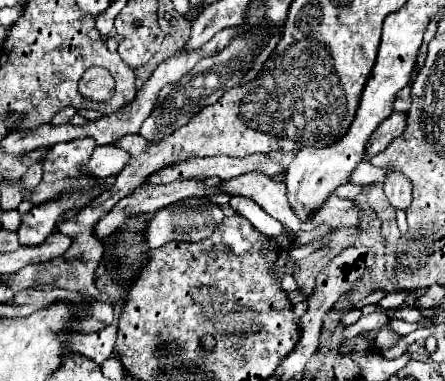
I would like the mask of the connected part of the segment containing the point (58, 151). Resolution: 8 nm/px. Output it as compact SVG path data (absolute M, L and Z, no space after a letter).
M79 139L79 141L65 141L57 143L47 151L43 159L43 179L67 179L67 175L75 175L75 179L85 179L79 167L87 163L95 149L95 139Z

